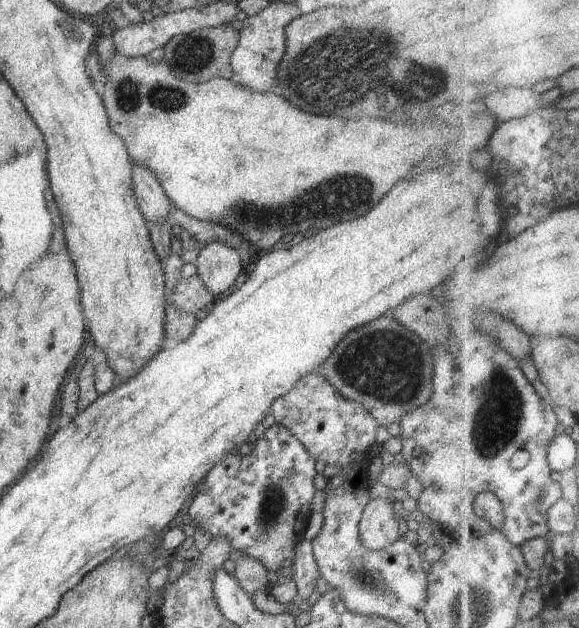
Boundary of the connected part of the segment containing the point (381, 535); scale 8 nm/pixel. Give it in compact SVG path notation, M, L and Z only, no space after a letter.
M370 499L359 522L359 536L363 545L371 551L377 551L396 542L400 538L397 520L399 513L393 499Z

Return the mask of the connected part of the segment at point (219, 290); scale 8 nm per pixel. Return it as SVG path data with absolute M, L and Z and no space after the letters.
M214 241L202 246L195 265L205 287L220 298L234 288L243 268L240 262L239 250Z

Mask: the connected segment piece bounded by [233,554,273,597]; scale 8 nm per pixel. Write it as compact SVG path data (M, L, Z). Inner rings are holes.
M244 554L236 559L233 575L239 585L250 595L254 596L260 589L268 588L273 578L272 573L260 564L259 560L246 557Z

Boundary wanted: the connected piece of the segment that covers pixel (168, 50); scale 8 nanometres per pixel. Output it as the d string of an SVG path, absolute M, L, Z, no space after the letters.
M230 24L216 28L196 29L185 35L173 36L162 47L165 54L162 60L179 79L192 84L205 83L216 77L230 79L233 74L231 54L238 43L239 31Z

